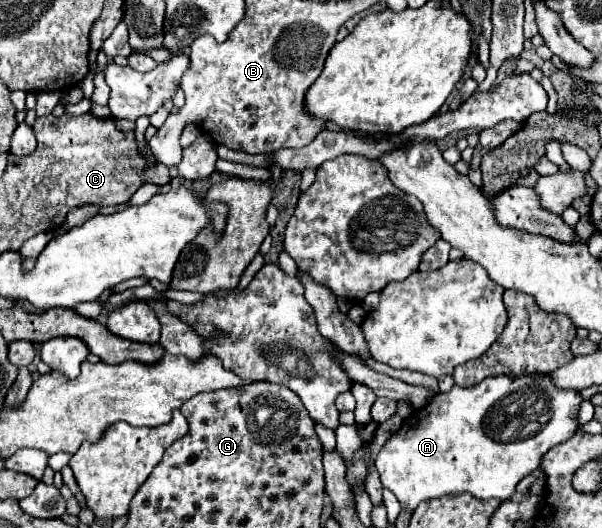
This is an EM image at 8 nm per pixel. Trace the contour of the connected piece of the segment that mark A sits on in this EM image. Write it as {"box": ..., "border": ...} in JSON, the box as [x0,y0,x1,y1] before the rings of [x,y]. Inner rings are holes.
{"box":[375,373,583,509],"border":[[[531,373],[531,375],[497,375],[497,377],[487,377],[483,379],[481,383],[473,385],[473,387],[457,387],[453,385],[451,391],[447,393],[437,393],[425,407],[413,411],[409,417],[405,417],[401,429],[385,443],[385,447],[381,449],[377,461],[375,461],[375,467],[381,475],[381,483],[383,487],[391,489],[395,493],[395,497],[399,499],[399,503],[403,507],[409,507],[409,509],[415,509],[415,505],[419,505],[419,501],[429,501],[429,499],[435,499],[435,497],[443,497],[443,495],[459,495],[459,493],[471,493],[479,499],[499,499],[499,501],[505,501],[507,497],[511,497],[511,493],[515,491],[515,485],[527,477],[529,473],[533,473],[539,463],[541,463],[541,457],[555,445],[567,441],[569,437],[575,435],[575,431],[579,429],[579,423],[577,423],[577,413],[579,413],[579,405],[581,405],[583,397],[579,391],[573,391],[573,389],[557,389],[551,381],[549,375],[545,373]]]}

